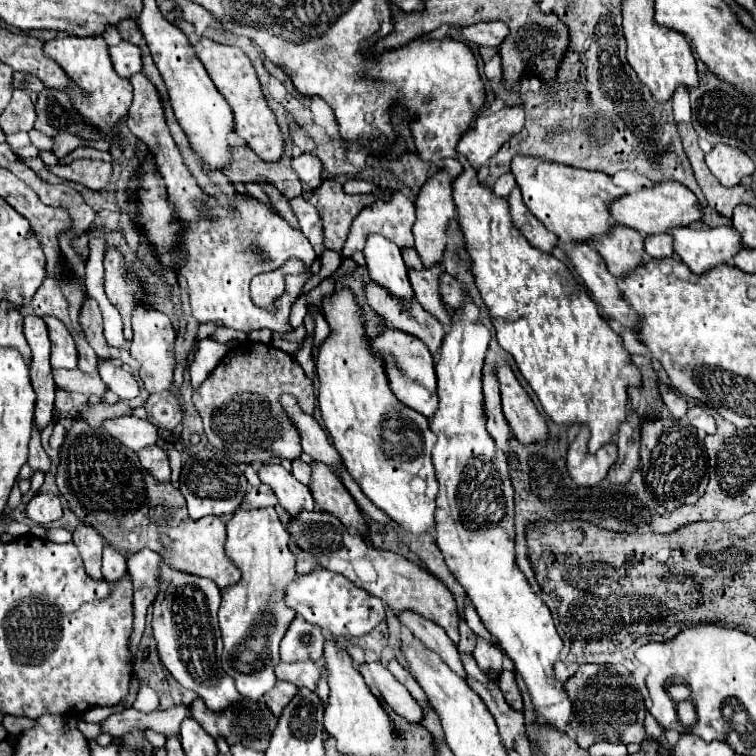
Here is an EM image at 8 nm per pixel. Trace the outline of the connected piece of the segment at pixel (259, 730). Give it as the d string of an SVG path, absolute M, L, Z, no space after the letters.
M195 699L191 705L189 705L189 711L191 711L191 717L207 731L211 733L213 737L225 737L229 741L229 745L233 743L245 743L247 747L255 749L255 751L265 751L267 749L267 743L269 743L269 737L271 737L271 731L277 723L277 717L269 711L269 707L263 703L263 701L247 701L247 703L239 703L237 707L229 707L225 709L223 713L215 713L215 711L207 711L203 699Z

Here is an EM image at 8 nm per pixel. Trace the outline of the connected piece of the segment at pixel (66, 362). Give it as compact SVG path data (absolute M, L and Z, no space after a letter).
M43 317L49 327L51 339L51 367L53 369L77 369L77 349L71 333L55 317Z

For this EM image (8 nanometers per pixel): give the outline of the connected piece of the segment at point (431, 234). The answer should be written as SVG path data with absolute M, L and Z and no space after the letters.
M445 159L443 161L443 167L433 175L429 177L419 195L417 195L417 201L415 201L415 211L417 211L417 221L413 225L413 235L415 235L415 249L423 261L425 267L437 263L441 257L443 257L443 251L445 251L445 229L447 229L447 223L451 221L453 213L455 213L455 203L453 203L453 179L463 171L463 165L459 163L459 159Z

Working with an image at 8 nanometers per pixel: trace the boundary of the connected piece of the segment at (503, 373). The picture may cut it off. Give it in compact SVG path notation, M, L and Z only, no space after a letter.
M497 365L495 375L501 387L501 401L503 413L507 423L513 429L513 435L521 443L535 443L547 439L547 425L545 419L535 409L527 391L519 385L509 365Z

